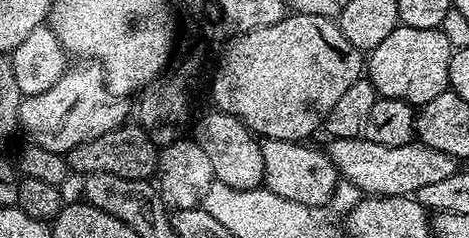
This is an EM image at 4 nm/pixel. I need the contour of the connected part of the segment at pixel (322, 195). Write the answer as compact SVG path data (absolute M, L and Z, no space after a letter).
M265 140L261 146L265 171L263 184L269 191L279 194L279 198L299 202L308 208L323 208L337 192L339 173L322 149L320 152L309 146L296 140Z

